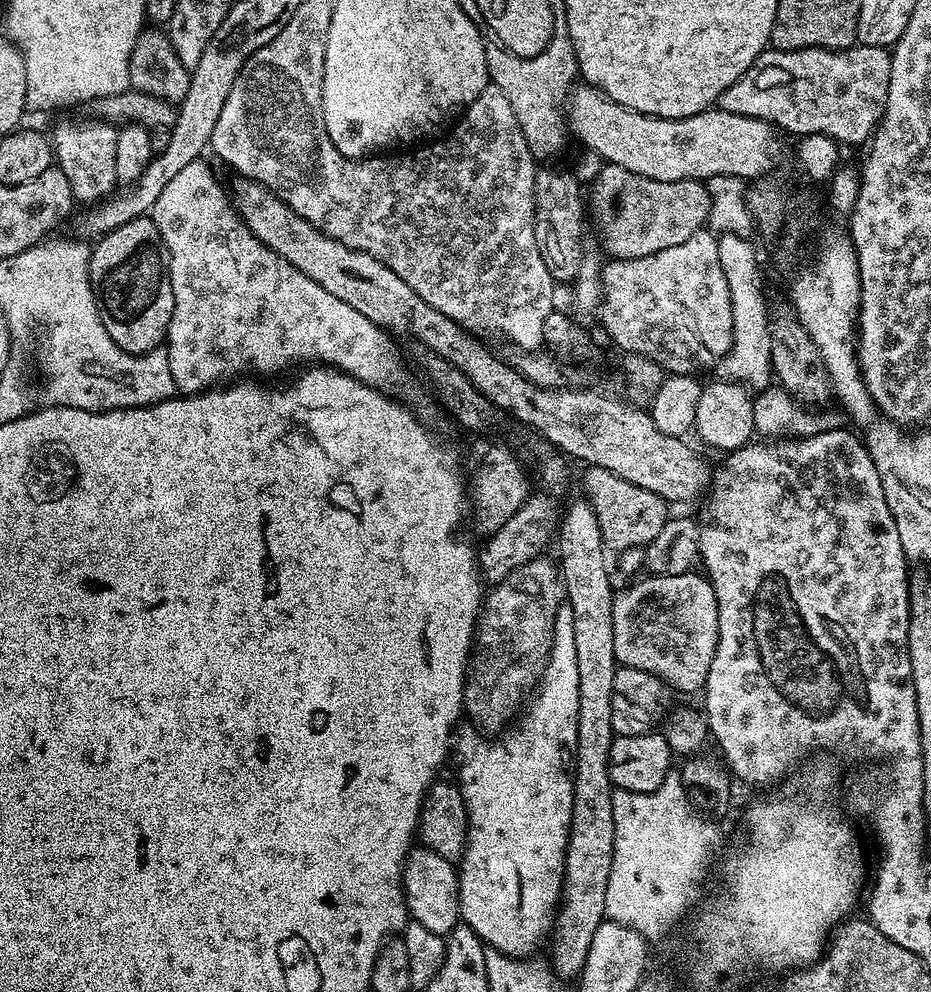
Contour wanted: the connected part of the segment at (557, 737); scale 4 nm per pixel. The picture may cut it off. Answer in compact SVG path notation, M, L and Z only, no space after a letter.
M567 606L556 611L550 663L523 712L524 717L515 721L516 729L514 724L507 733L508 752L500 744L488 745L476 730L461 736L459 733L454 740L454 756L460 759L458 787L468 811L468 843L458 861L460 917L487 947L514 957L531 953L528 951L539 942L540 935L549 931L564 886L564 855L574 802L572 771L578 742L578 658L574 651L574 614Z

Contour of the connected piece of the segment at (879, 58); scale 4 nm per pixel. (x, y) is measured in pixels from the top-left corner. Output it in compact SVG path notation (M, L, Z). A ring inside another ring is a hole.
M855 43L851 48L790 48L766 50L740 75L718 101L718 107L730 114L752 116L767 120L777 129L785 128L799 138L822 134L835 140L837 145L860 144L875 133L877 124L884 118L884 107L890 86L892 53L888 48Z

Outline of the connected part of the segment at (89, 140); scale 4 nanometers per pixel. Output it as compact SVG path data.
M87 122L88 124L64 124L54 135L54 160L64 174L66 182L70 182L72 199L77 205L99 205L109 199L117 191L117 158L118 131L113 125L103 122Z

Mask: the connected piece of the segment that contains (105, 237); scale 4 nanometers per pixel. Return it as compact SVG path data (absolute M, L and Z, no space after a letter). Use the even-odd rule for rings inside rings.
M140 216L126 222L126 226L118 226L113 232L103 233L99 239L96 248L94 244L90 252L88 278L96 292L96 302L100 306L100 317L106 326L106 334L110 334L110 338L114 338L122 350L143 356L145 352L165 343L170 318L174 314L174 290L170 286L168 251L162 242L162 234L158 234L158 226L154 226L151 218Z

